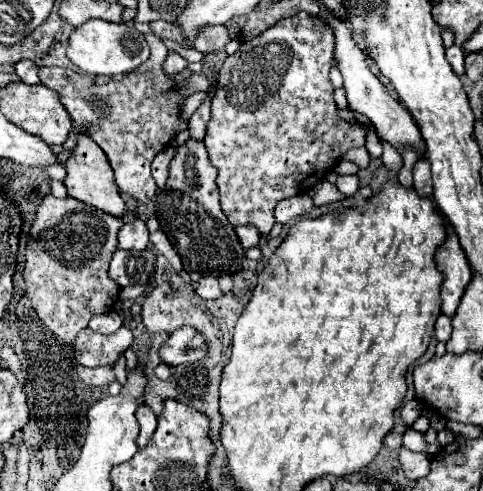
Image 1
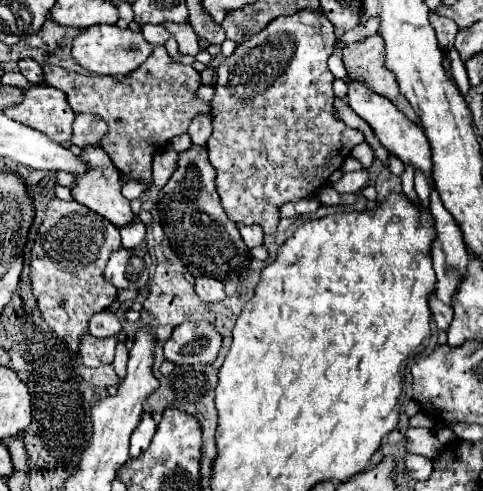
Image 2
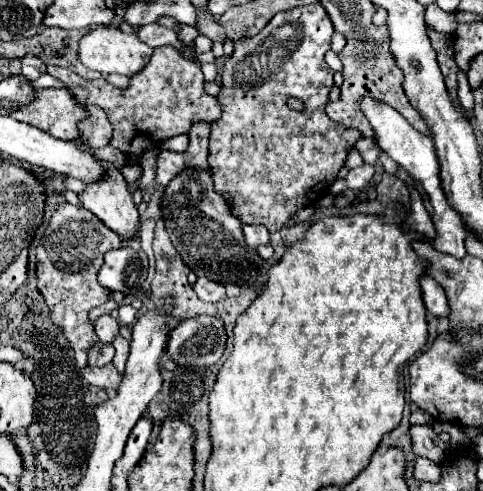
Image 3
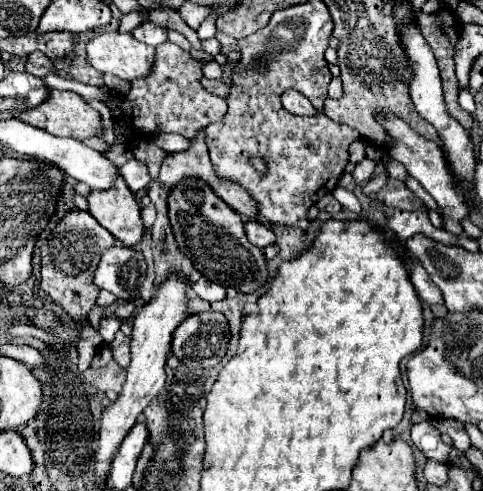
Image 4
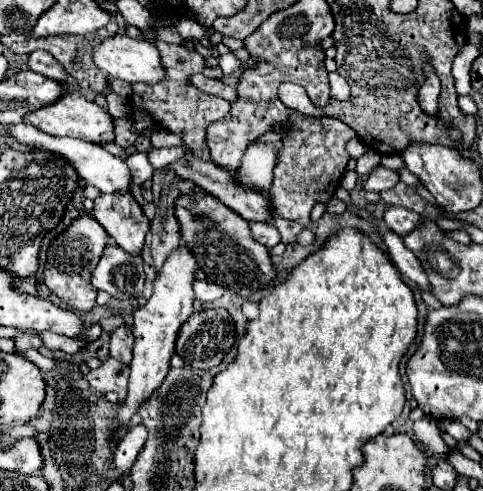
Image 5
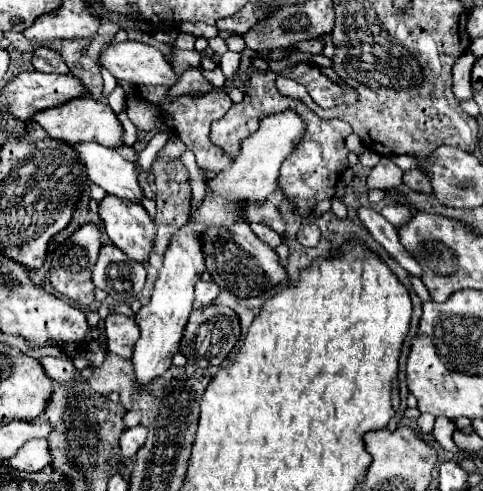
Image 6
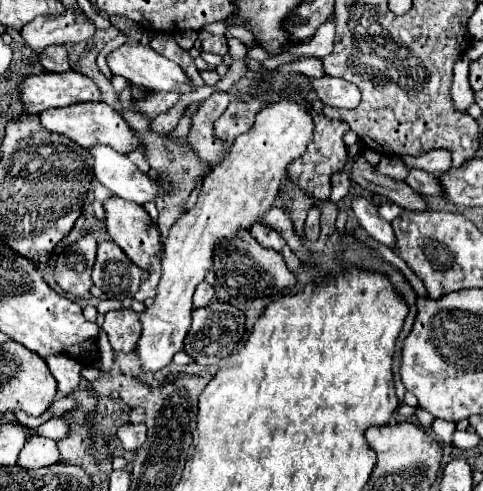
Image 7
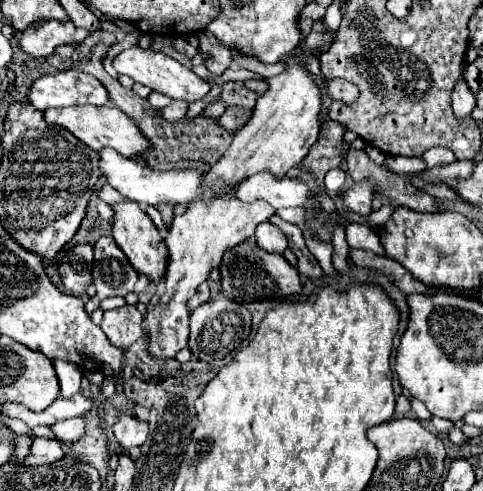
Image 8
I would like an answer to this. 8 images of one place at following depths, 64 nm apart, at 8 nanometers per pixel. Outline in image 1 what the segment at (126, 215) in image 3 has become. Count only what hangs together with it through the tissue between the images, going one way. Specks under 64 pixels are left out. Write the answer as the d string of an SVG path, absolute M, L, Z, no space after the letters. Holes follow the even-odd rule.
M80 132L76 136L76 146L72 148L72 154L66 160L64 168L66 168L64 186L68 190L68 196L72 196L88 206L94 206L102 212L108 212L112 216L122 216L126 212L126 204L120 198L120 192L118 192L116 182L114 182L114 172L106 160L104 152L96 146L96 142L86 132Z

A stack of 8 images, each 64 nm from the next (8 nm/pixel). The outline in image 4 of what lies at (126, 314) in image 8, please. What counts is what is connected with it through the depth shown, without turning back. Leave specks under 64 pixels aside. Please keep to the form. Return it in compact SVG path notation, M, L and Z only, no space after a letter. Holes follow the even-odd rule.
M116 332L116 338L110 344L110 348L112 348L114 362L120 364L122 368L126 368L128 362L130 362L130 336L124 336L122 332Z

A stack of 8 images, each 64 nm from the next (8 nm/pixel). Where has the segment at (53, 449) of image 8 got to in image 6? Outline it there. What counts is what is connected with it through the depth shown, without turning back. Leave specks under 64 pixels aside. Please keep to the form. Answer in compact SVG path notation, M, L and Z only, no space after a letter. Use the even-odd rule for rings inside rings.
M28 440L14 456L12 460L4 462L6 466L24 470L24 472L38 472L50 464L50 450L48 442L42 440Z

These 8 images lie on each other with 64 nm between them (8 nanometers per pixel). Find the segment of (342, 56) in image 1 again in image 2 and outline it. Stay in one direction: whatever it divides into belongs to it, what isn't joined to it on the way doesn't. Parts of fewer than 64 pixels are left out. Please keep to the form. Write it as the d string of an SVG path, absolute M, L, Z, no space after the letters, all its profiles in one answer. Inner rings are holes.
M350 76L346 84L348 84L348 106L350 106L360 118L364 118L364 120L372 126L376 138L384 144L384 148L386 148L390 154L396 154L404 164L412 164L414 168L418 168L418 170L430 174L430 170L432 170L430 144L428 144L428 140L426 140L422 128L420 128L416 122L408 120L408 116L404 116L404 112L400 112L400 110L396 108L396 104L392 104L392 100L380 96L378 92L372 92L372 90L366 86L366 80L364 80L364 78Z

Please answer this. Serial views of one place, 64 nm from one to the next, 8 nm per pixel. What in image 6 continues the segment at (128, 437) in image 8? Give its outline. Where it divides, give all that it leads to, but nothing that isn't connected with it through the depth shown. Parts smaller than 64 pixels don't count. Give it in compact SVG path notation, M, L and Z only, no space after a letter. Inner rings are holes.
M142 424L122 432L122 436L120 436L120 458L122 458L122 462L132 460L136 456L136 452L142 448L144 440L146 440L146 428Z

